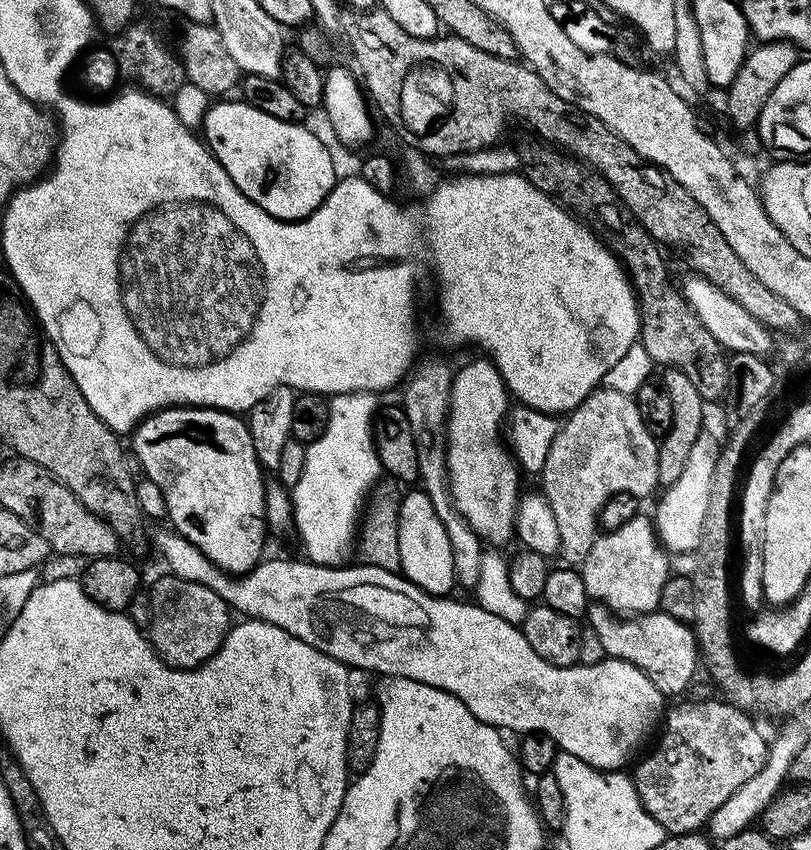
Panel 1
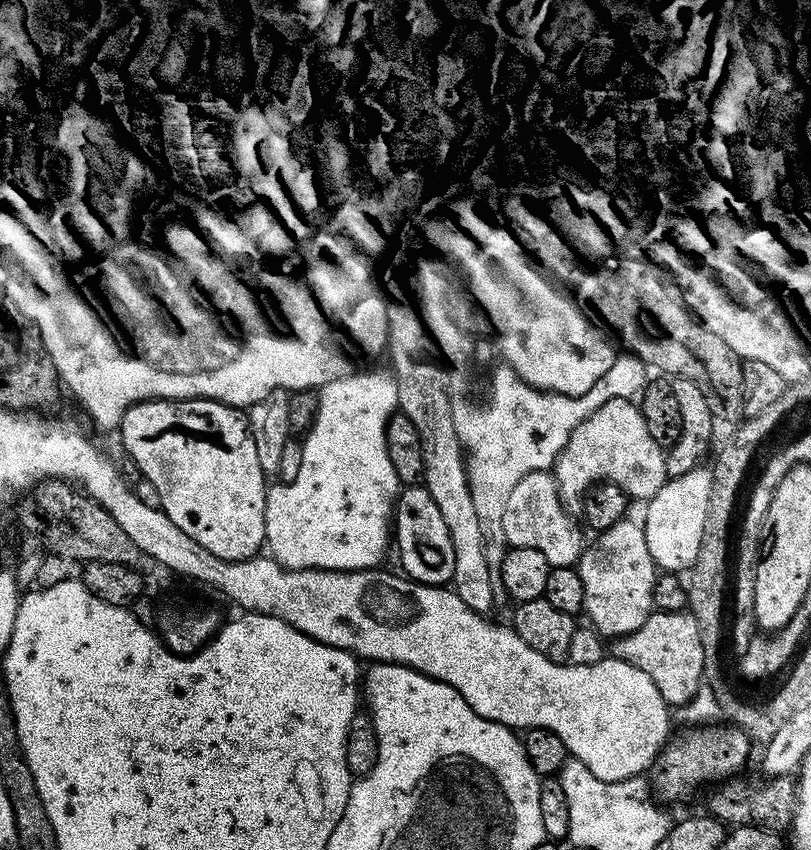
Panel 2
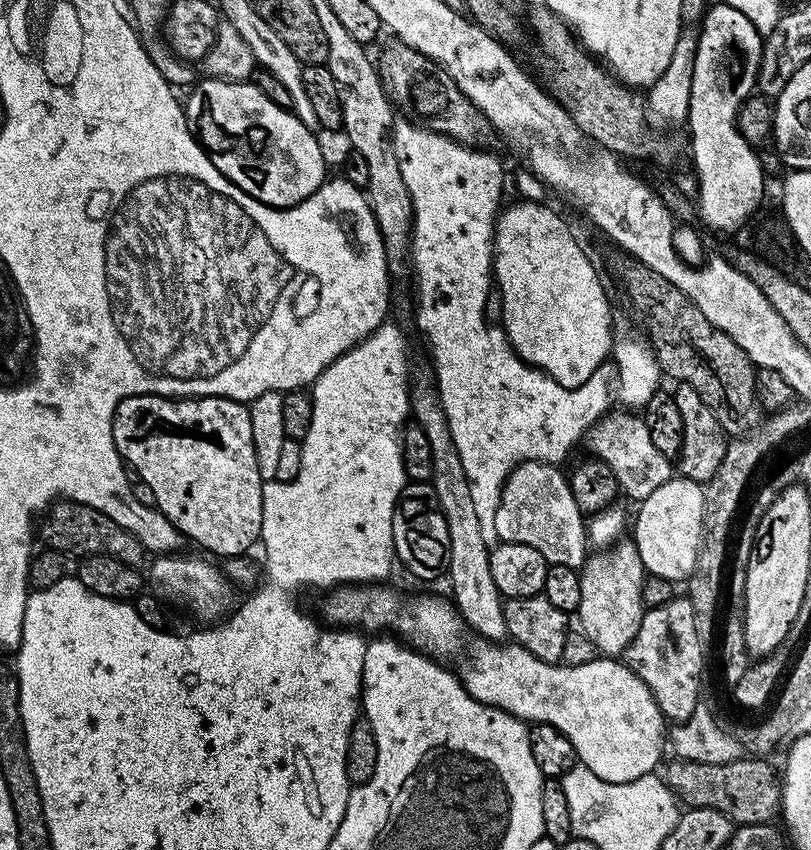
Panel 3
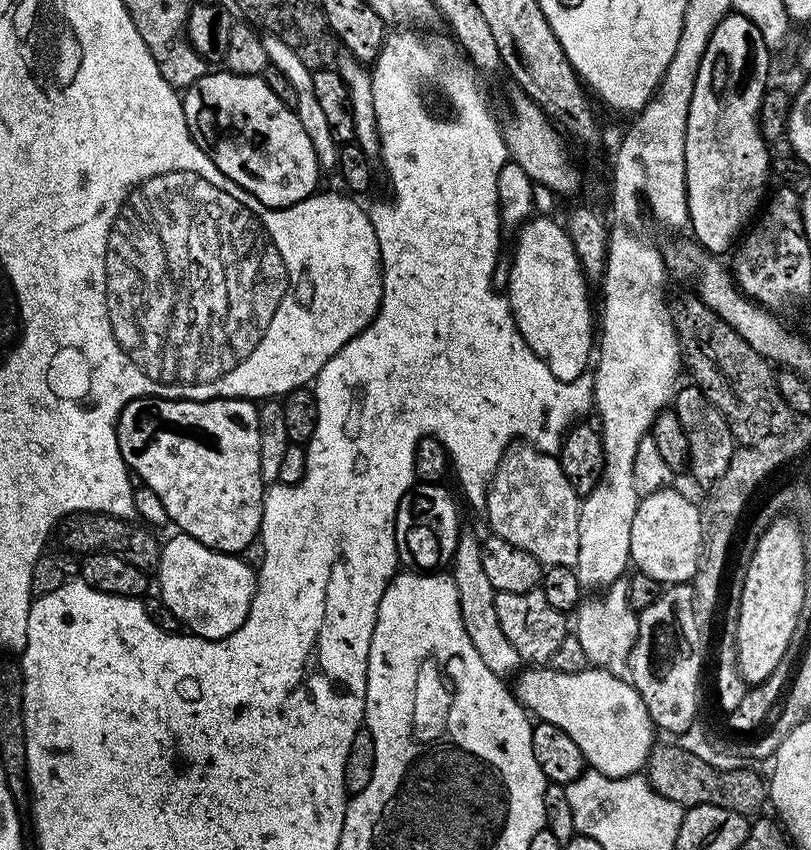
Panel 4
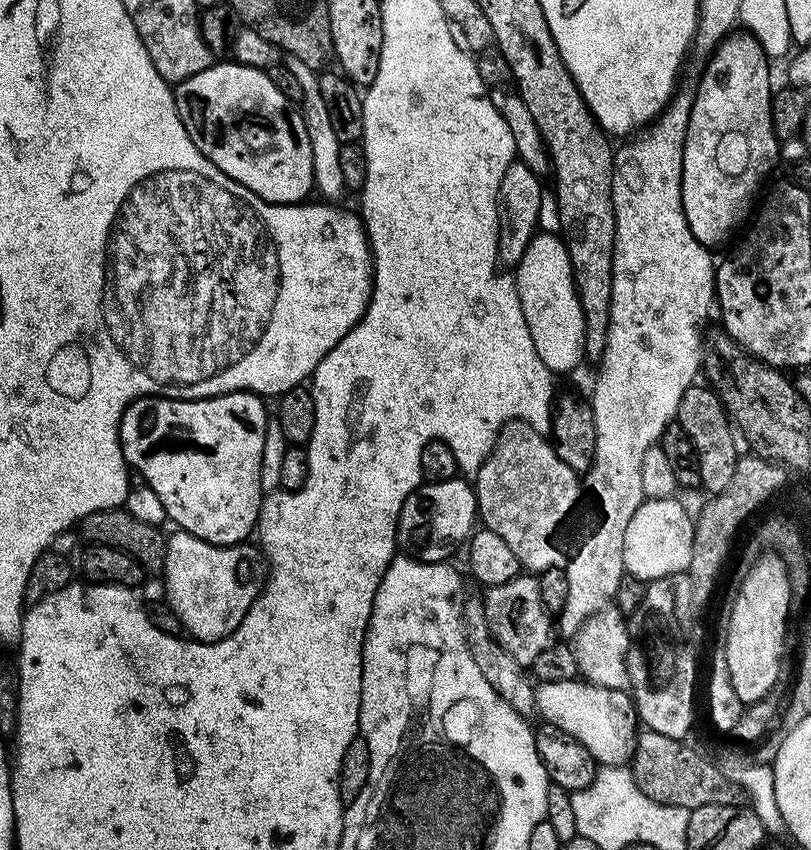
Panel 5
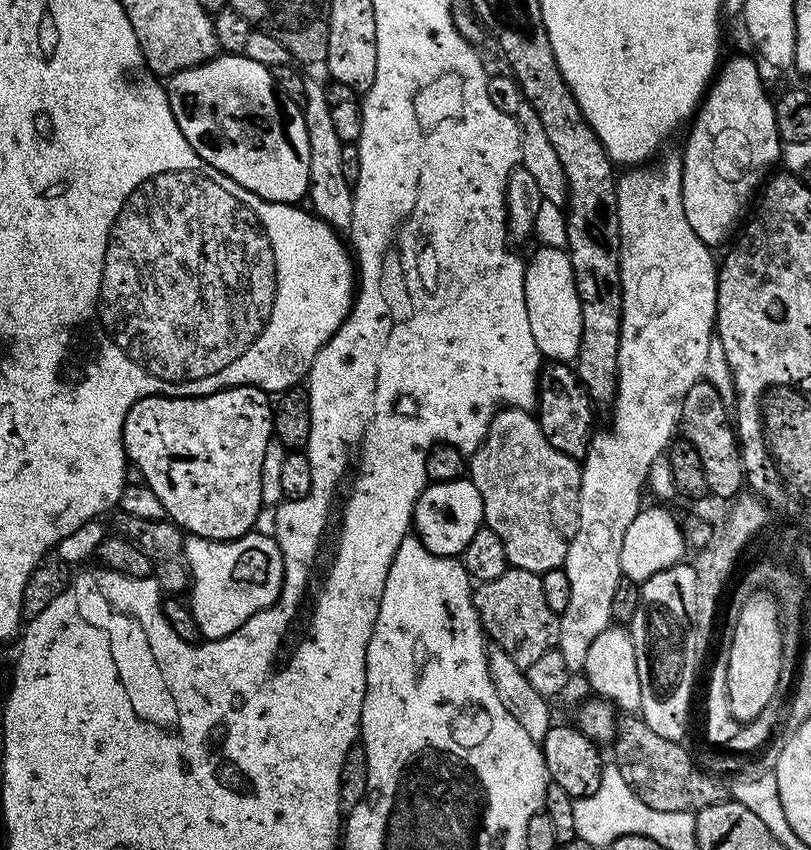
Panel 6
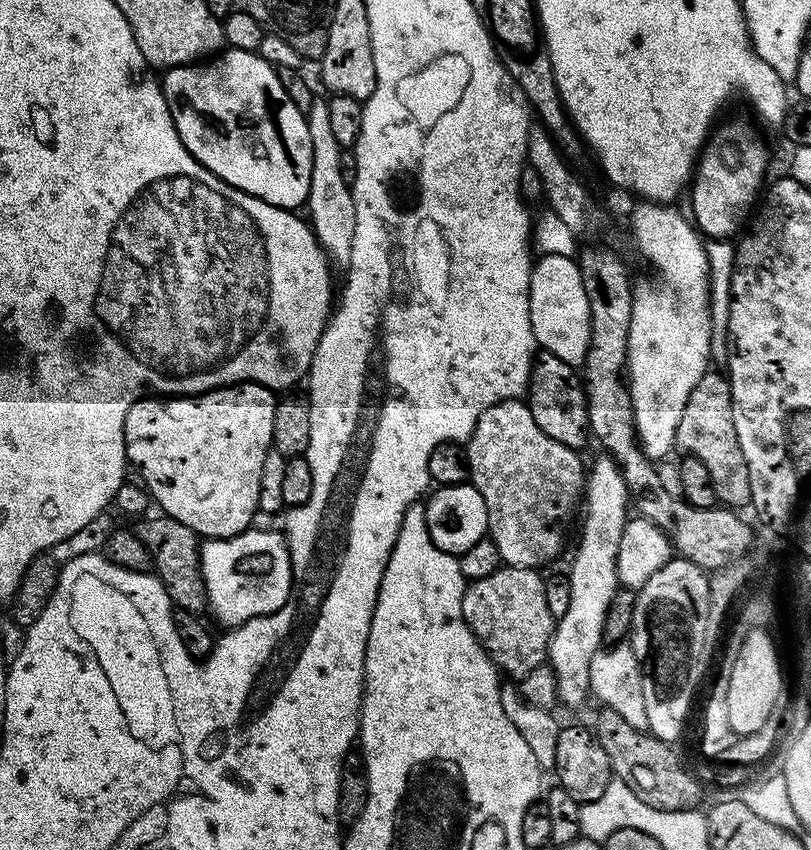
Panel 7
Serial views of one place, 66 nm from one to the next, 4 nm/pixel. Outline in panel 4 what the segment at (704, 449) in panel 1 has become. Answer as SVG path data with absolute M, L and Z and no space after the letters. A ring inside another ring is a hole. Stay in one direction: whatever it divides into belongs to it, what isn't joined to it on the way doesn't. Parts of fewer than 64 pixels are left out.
M669 486L647 493L636 505L630 532L633 567L664 586L691 583L700 559L701 518L699 505Z

